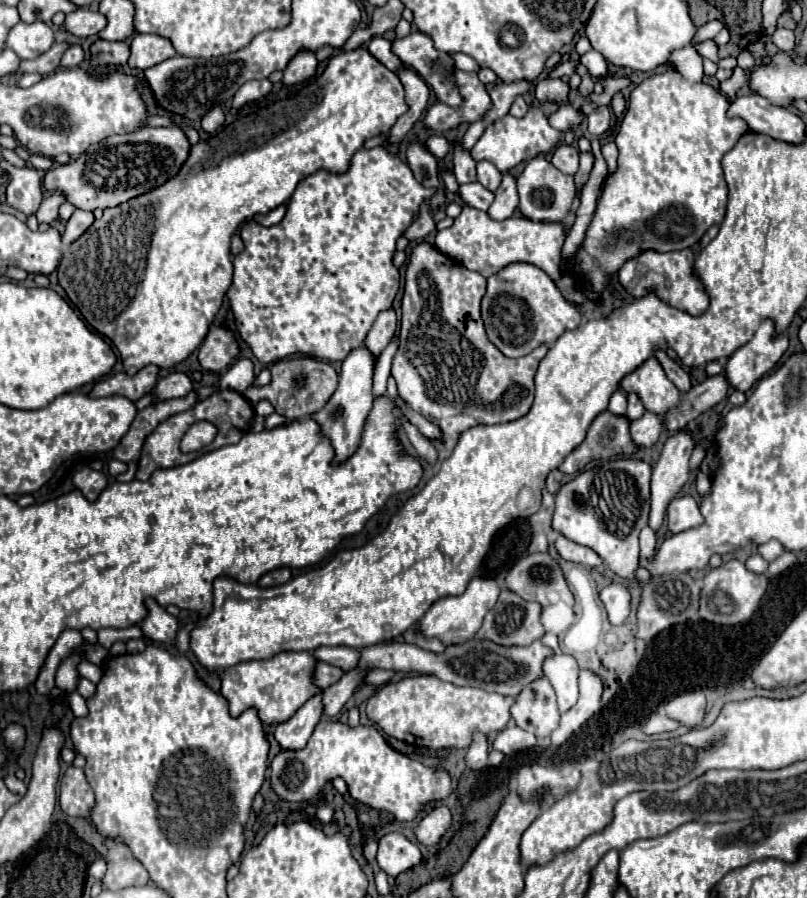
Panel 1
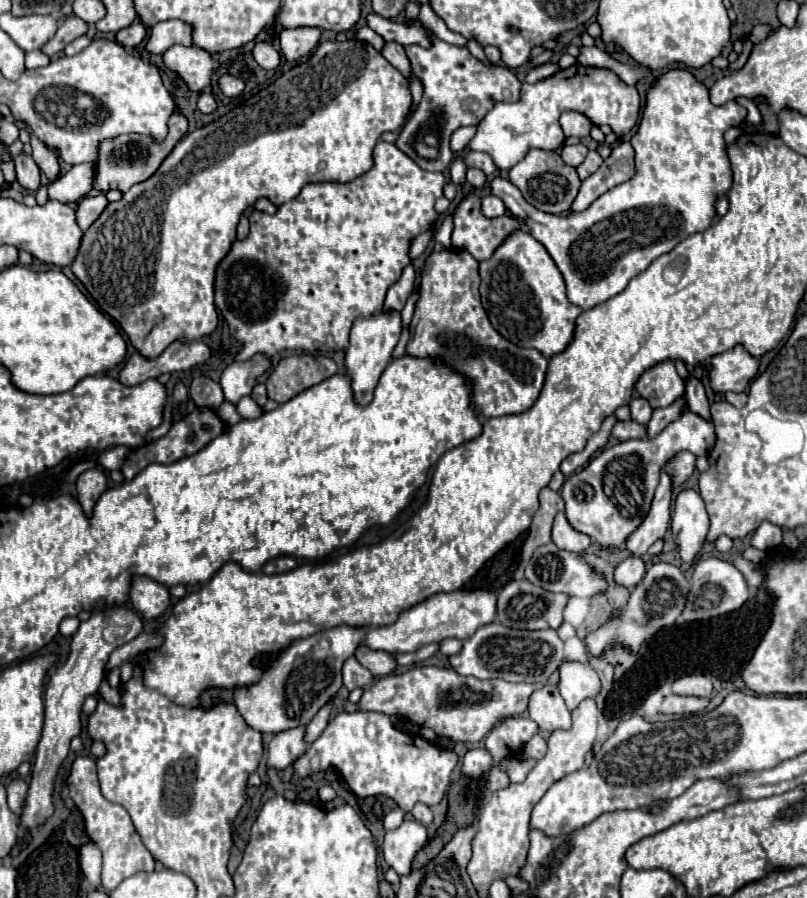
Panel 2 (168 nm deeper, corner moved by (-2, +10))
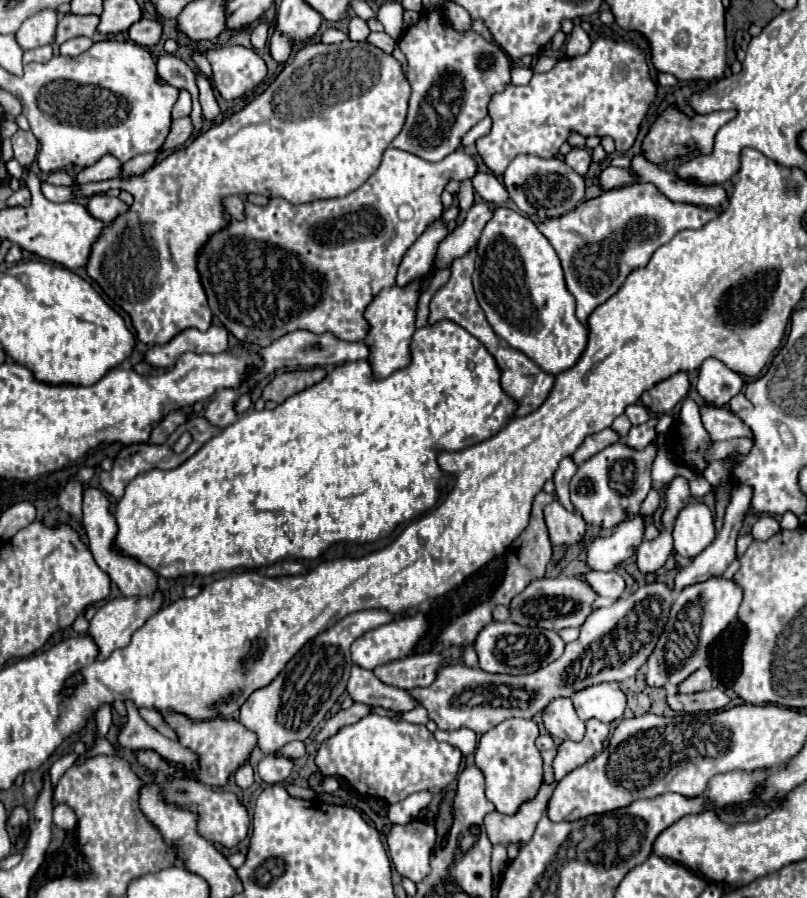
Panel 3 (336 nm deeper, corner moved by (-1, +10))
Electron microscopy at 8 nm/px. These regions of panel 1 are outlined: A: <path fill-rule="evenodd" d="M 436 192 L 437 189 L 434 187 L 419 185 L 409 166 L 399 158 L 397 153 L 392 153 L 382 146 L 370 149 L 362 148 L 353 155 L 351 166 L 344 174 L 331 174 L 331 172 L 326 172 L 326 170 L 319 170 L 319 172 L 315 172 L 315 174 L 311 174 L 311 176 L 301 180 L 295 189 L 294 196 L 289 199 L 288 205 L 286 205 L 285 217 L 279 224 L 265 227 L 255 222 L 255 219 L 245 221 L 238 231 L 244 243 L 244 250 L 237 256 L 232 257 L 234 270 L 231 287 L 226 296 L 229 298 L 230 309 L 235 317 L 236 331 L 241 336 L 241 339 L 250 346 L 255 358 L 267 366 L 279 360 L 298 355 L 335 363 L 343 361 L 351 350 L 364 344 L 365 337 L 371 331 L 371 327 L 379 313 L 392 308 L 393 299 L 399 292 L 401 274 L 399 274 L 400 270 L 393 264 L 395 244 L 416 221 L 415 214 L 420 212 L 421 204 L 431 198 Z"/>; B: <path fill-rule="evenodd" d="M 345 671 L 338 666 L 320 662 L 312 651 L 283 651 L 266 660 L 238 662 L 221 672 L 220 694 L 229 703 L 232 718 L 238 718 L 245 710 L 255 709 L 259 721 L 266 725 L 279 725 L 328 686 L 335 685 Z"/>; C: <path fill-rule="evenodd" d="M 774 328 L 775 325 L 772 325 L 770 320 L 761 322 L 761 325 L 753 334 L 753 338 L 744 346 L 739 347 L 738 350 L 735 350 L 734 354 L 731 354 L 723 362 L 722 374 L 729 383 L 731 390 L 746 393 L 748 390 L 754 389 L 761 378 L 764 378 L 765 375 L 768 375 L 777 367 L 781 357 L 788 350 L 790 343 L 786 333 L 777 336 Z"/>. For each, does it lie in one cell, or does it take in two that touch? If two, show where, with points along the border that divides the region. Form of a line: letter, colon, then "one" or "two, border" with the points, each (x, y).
A: one
B: two, border (319, 661), (315, 666), (313, 680), (323, 689)
C: one

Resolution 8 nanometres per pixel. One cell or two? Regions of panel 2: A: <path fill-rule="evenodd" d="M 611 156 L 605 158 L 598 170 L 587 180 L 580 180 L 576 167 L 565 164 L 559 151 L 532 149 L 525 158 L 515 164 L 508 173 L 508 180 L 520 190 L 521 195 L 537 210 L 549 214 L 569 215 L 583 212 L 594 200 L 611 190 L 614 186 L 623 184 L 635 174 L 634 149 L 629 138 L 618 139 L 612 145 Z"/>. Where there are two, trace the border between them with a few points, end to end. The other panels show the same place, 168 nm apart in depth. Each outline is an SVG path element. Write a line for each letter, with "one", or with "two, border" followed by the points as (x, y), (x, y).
A: two, border (582, 181), (567, 210), (568, 212)

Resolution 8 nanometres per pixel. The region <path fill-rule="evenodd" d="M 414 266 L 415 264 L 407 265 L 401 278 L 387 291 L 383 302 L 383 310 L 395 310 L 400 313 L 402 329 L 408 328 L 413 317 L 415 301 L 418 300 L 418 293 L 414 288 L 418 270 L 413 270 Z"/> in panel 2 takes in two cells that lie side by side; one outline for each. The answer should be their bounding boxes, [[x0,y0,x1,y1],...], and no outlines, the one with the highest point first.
[[383,264,418,313],[400,291,418,329]]

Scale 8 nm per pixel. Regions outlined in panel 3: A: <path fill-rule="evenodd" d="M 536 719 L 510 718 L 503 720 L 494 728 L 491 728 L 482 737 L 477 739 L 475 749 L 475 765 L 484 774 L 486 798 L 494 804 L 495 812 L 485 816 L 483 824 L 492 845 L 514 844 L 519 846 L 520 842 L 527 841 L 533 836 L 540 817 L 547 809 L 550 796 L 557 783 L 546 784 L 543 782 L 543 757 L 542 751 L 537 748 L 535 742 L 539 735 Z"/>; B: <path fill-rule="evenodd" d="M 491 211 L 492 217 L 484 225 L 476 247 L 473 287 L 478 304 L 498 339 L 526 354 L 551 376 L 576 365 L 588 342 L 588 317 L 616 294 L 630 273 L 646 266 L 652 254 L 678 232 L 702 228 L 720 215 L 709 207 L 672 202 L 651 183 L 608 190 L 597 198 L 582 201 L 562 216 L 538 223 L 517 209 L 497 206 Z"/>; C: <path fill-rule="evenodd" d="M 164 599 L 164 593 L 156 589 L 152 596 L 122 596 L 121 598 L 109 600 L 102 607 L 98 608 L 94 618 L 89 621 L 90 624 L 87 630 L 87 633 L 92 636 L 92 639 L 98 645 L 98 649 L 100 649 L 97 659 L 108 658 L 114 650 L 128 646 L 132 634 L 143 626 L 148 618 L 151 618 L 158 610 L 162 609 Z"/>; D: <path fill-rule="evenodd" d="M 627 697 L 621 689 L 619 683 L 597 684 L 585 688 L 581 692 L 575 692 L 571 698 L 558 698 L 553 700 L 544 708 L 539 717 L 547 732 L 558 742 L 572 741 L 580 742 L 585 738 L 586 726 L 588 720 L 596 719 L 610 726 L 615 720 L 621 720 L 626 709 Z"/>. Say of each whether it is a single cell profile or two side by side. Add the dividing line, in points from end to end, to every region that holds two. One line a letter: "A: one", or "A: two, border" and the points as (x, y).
A: two, border (543, 783), (531, 799), (519, 806), (516, 813), (507, 814), (495, 811)
B: two, border (537, 223), (560, 262), (566, 287), (575, 300), (575, 317), (588, 329)
C: one
D: two, border (571, 698), (576, 714), (585, 722)

